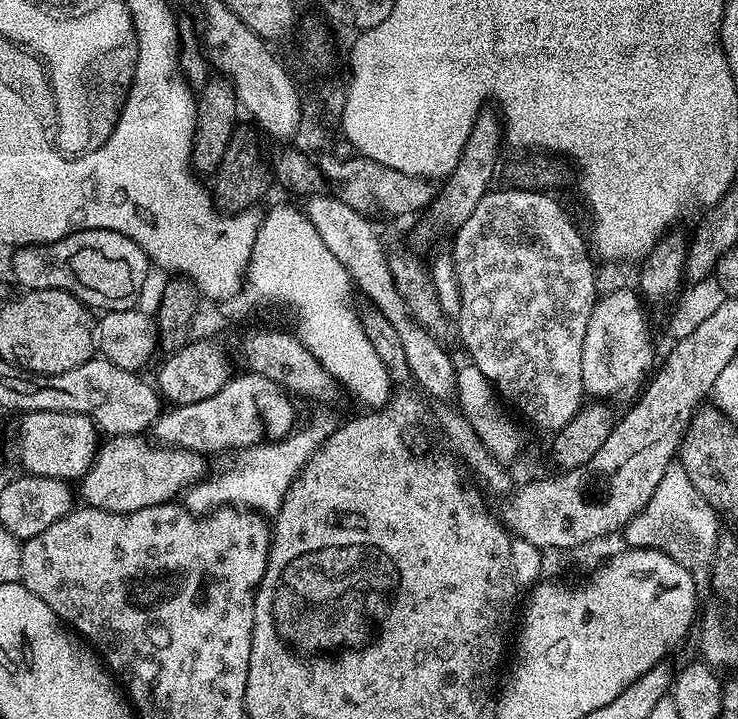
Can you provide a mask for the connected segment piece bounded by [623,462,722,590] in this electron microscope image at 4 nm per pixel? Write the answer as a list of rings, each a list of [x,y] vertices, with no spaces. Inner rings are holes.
[[[673,462],[666,466],[666,474],[662,474],[662,482],[658,482],[648,507],[629,522],[623,536],[628,548],[658,548],[673,556],[692,575],[697,589],[704,590],[712,579],[712,559],[722,531],[720,521],[717,510],[690,482],[686,470],[679,462]]]

